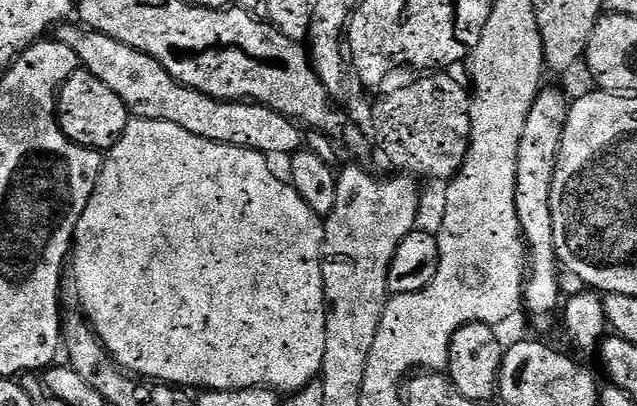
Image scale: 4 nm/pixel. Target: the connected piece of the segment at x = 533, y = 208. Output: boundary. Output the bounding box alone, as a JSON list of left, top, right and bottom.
[516,87,570,314]

